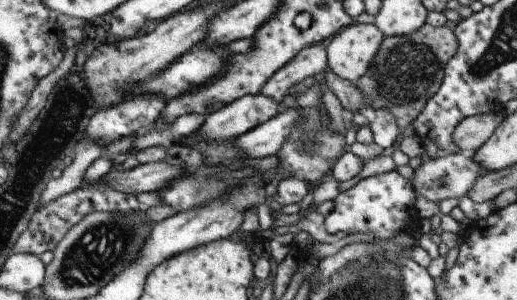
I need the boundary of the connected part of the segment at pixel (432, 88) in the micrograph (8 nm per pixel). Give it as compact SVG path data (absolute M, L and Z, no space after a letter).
M426 24L415 34L387 36L371 70L356 85L373 99L371 109L389 109L396 116L403 132L406 127L413 125L427 103L438 93L448 64L455 57L459 45L456 32L446 26L433 27Z

